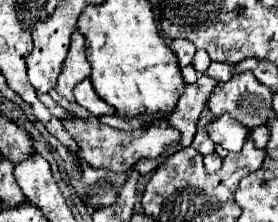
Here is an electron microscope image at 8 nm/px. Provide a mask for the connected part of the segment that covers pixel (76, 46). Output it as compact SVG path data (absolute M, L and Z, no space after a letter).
M75 31L71 35L71 47L69 47L69 53L67 53L67 59L63 63L63 69L61 69L61 75L57 79L57 87L55 91L65 97L67 101L75 103L75 97L73 97L73 89L79 81L87 79L91 75L91 65L89 61L85 59L85 39L79 31Z

